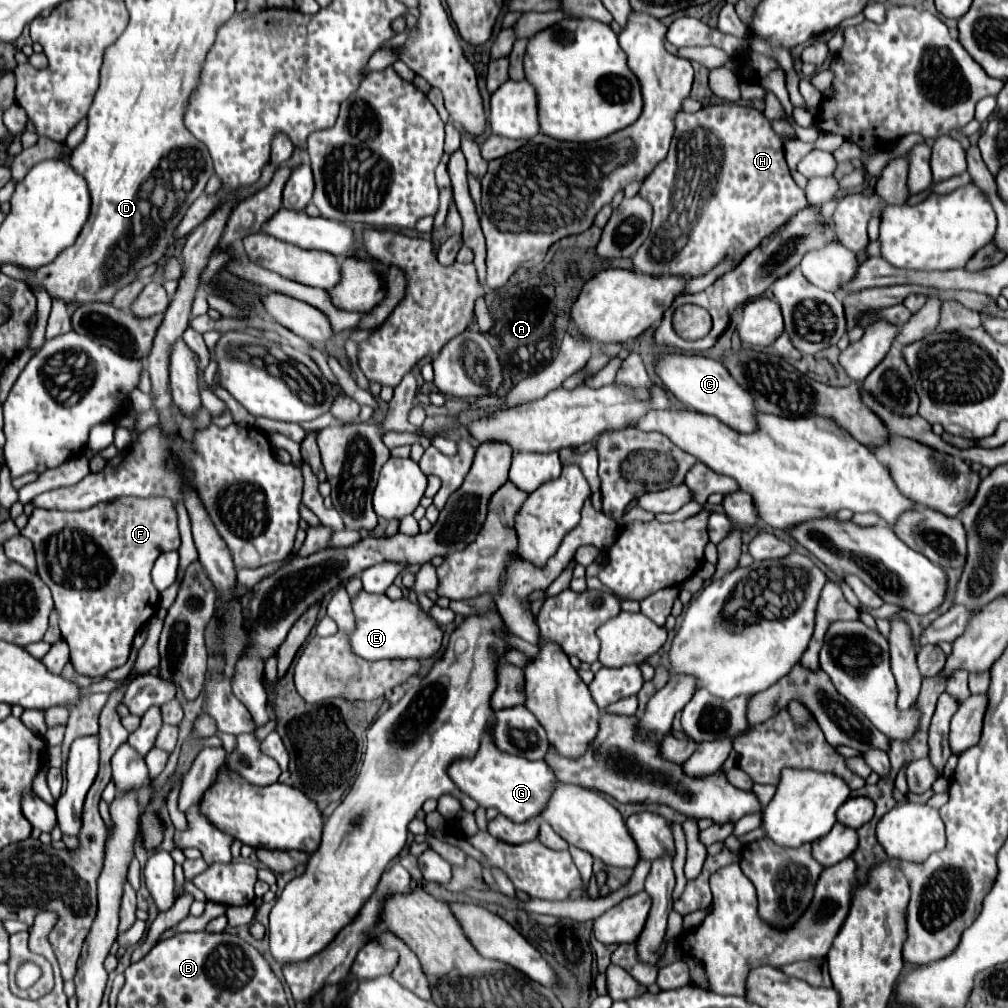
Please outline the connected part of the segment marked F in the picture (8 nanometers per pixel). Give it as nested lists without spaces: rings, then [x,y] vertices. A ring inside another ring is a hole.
[[[118,497],[116,501],[108,501],[104,505],[94,505],[90,509],[84,511],[48,511],[48,509],[34,509],[26,527],[22,529],[22,535],[28,537],[34,543],[36,549],[36,561],[38,561],[38,575],[42,577],[42,581],[52,589],[54,595],[54,603],[56,609],[60,611],[60,629],[62,629],[62,639],[68,643],[70,647],[70,663],[74,665],[74,671],[82,677],[104,677],[108,671],[122,667],[128,661],[130,655],[130,647],[132,647],[132,639],[138,633],[138,629],[148,623],[148,619],[156,613],[156,607],[160,604],[160,594],[156,591],[156,587],[152,585],[152,565],[158,557],[158,553],[166,553],[166,551],[174,551],[180,547],[180,533],[178,533],[178,517],[176,517],[176,509],[172,505],[172,501],[164,501],[164,497],[150,497],[150,499],[140,499],[140,497]],[[58,573],[60,581],[56,581],[52,575]]]

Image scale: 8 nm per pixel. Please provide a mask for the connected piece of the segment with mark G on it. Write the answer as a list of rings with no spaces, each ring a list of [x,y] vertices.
[[[492,725],[484,731],[484,741],[480,743],[480,749],[476,757],[468,761],[452,761],[452,767],[448,767],[448,775],[452,777],[454,785],[472,797],[482,807],[494,807],[508,819],[522,823],[530,817],[538,817],[540,811],[546,807],[546,801],[552,791],[552,783],[556,781],[552,769],[544,761],[528,761],[524,757],[508,755],[496,747],[492,739]]]

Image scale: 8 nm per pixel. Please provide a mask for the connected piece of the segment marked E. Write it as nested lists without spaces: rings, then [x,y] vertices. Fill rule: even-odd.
[[[360,591],[356,599],[352,599],[354,615],[356,615],[356,631],[350,637],[350,645],[356,655],[378,661],[378,659],[426,659],[432,657],[442,643],[442,629],[436,621],[422,611],[418,603],[410,603],[408,599],[392,601],[388,595],[374,595]]]

